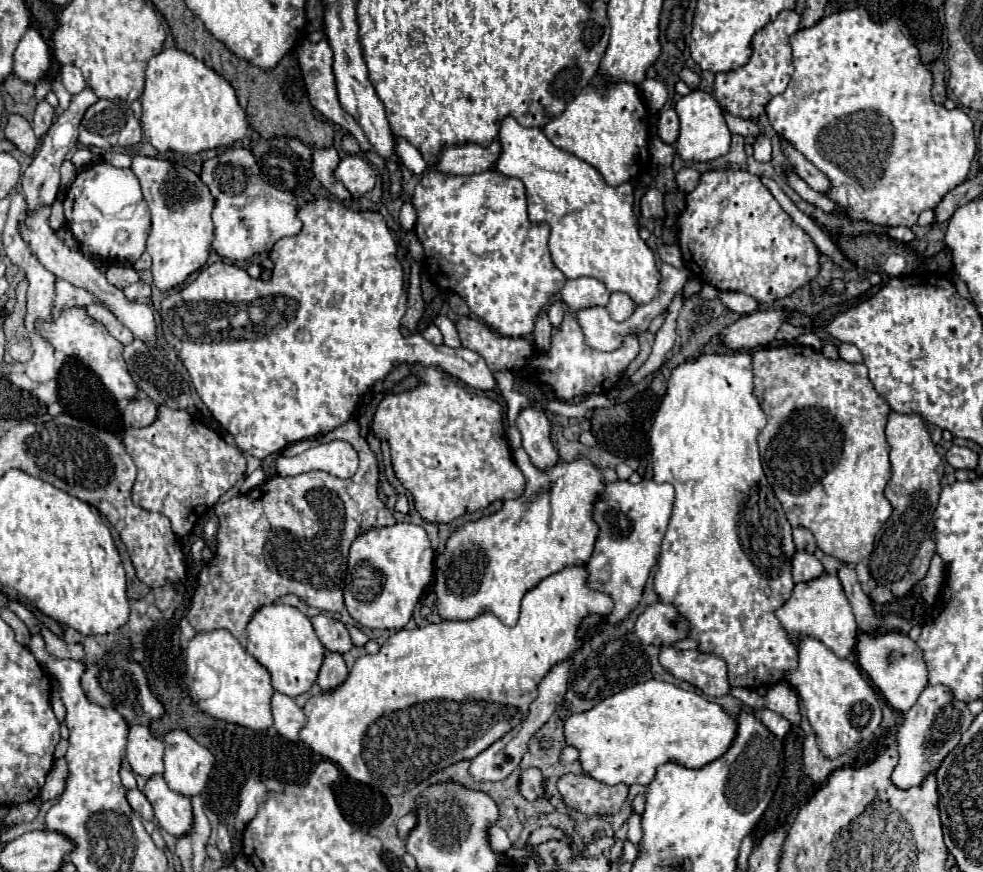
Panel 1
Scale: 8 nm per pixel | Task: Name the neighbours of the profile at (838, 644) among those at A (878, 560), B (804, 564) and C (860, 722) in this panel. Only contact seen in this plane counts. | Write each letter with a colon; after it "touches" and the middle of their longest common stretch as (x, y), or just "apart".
A: apart
B: touches (810, 580)
C: touches (823, 645)

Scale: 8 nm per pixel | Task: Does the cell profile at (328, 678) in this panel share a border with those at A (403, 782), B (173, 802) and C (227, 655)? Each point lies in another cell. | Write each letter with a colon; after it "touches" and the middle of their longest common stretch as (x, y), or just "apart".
A: touches (339, 684)
B: apart
C: apart

